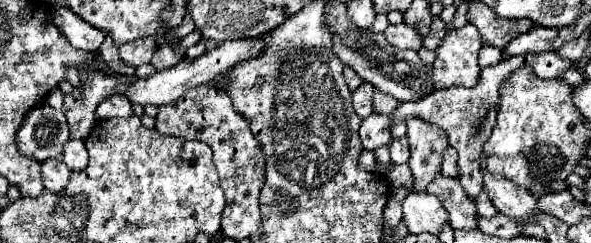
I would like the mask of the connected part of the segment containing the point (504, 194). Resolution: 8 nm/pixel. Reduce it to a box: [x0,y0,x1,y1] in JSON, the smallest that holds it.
[481,153,537,223]

